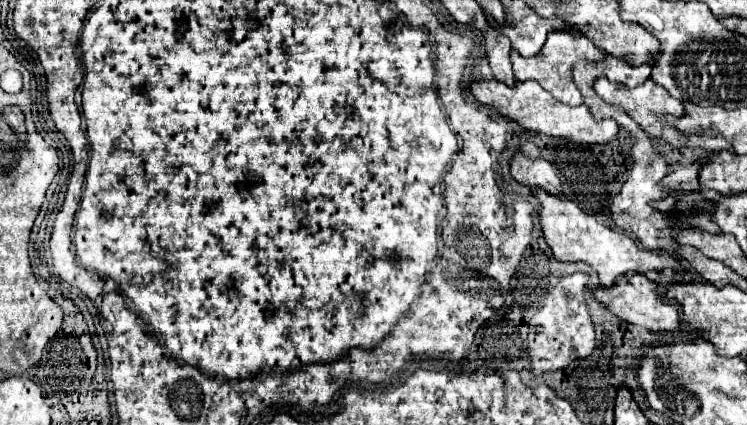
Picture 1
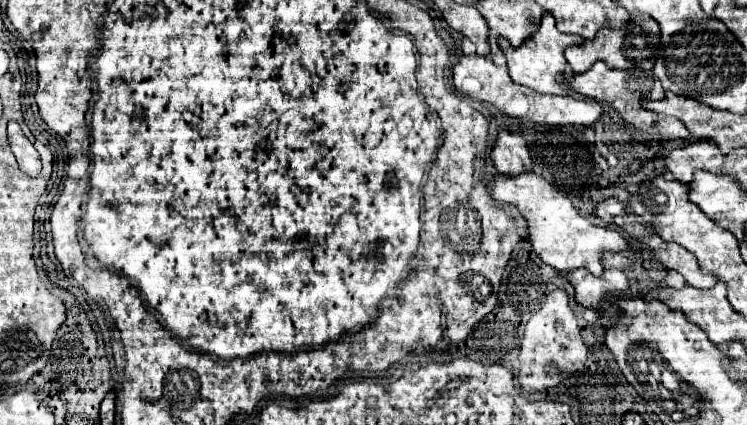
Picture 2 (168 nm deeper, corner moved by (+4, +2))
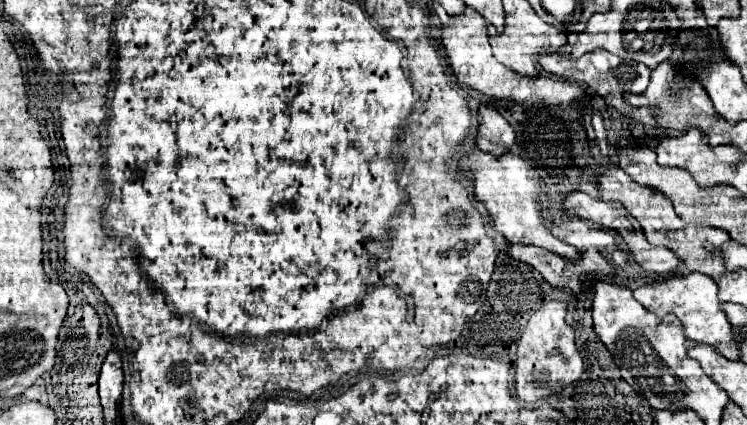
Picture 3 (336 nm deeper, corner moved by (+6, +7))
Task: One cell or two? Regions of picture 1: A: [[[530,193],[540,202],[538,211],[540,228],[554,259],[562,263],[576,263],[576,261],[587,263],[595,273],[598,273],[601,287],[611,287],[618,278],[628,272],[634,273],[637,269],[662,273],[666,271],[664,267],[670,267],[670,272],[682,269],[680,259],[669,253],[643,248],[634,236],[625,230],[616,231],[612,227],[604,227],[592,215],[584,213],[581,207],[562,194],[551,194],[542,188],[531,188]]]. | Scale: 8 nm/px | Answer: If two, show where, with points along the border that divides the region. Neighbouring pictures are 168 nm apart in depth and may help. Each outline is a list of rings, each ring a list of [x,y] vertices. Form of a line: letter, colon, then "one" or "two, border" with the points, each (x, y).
A: one

